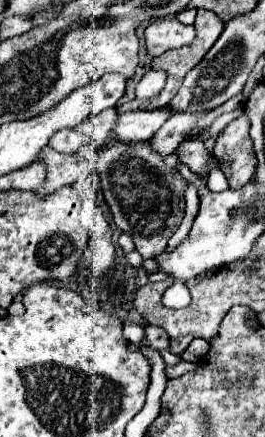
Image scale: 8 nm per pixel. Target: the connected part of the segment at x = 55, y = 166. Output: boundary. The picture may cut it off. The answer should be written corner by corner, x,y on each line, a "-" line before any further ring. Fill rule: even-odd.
45,147
39,159
47,161
47,183
37,193
47,195
63,185
73,185
75,181
91,175
91,171
95,171
97,151
95,147
83,147
77,155
59,155
51,147

